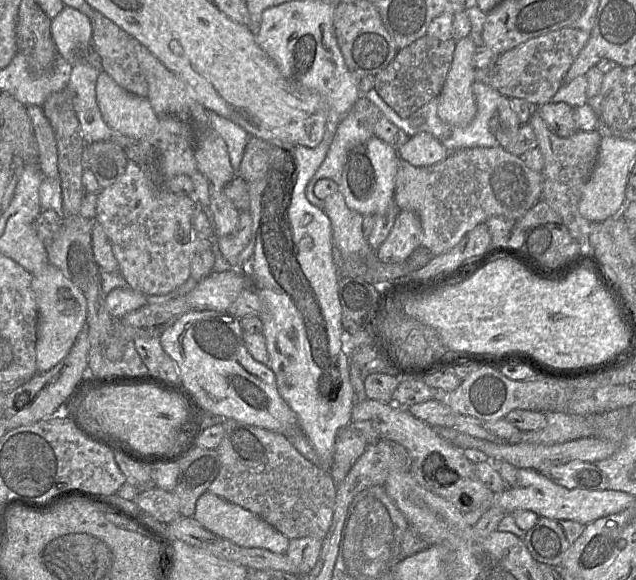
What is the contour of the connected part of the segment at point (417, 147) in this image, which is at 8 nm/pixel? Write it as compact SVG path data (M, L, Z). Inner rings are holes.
M420 132L397 150L400 159L415 167L427 167L444 161L449 151L431 134Z

